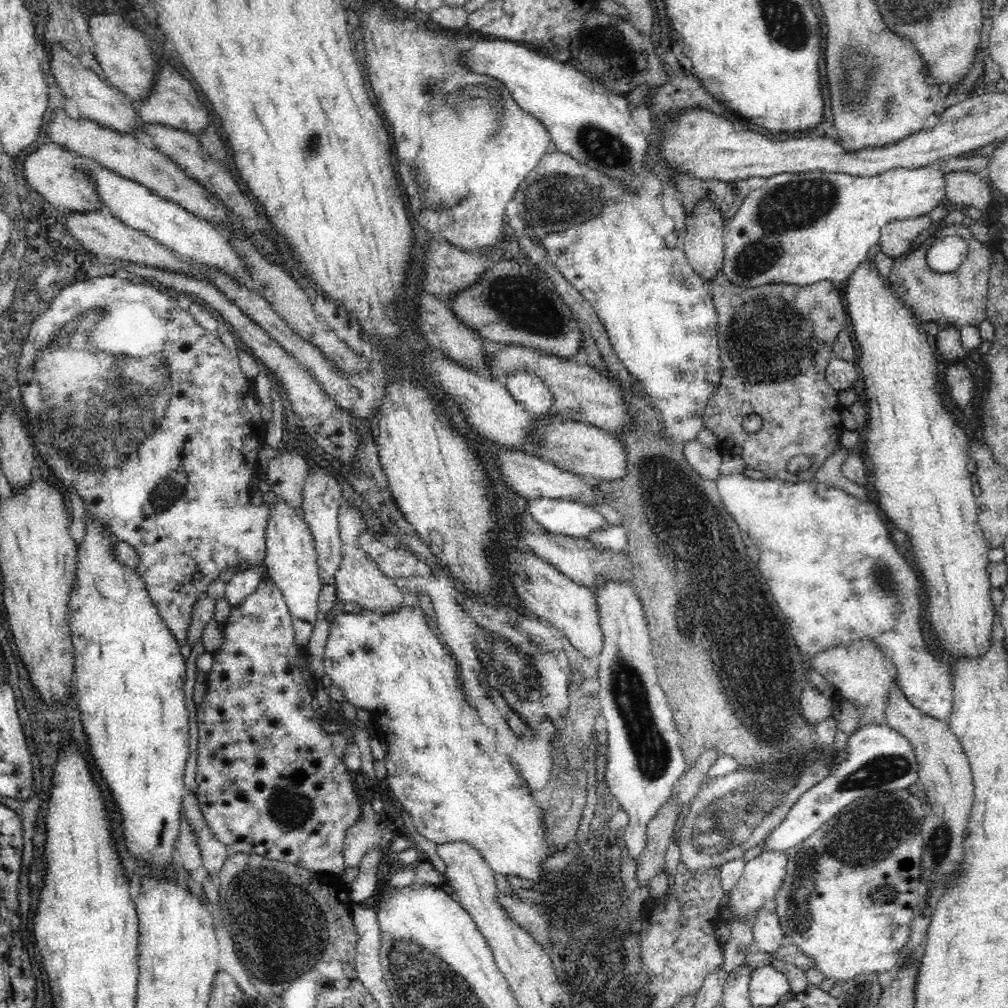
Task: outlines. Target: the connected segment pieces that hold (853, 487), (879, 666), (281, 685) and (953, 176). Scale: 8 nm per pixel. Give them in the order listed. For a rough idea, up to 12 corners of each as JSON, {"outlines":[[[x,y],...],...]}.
{"outlines":[[[853,447],[828,456],[811,479],[866,500],[864,487],[844,478],[841,465]],[[865,636],[811,664],[837,698],[860,705],[861,728],[886,725],[893,671]],[[264,580],[197,706],[203,817],[340,876],[356,773]],[[948,172],[948,200],[987,212],[992,188],[984,175]]]}

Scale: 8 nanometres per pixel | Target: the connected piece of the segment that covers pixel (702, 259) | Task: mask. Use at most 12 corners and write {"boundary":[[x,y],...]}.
{"boundary":[[697,202],[680,246],[699,278],[721,272],[726,230],[720,210]]}

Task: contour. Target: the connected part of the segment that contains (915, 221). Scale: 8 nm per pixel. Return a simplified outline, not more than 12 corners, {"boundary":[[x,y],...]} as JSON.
{"boundary":[[930,218],[884,225],[881,251],[896,260],[928,233]]}

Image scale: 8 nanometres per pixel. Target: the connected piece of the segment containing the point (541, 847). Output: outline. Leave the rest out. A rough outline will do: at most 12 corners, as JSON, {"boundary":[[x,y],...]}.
{"boundary":[[421,606],[337,615],[325,674],[372,714],[430,842],[534,883],[541,808]]}

